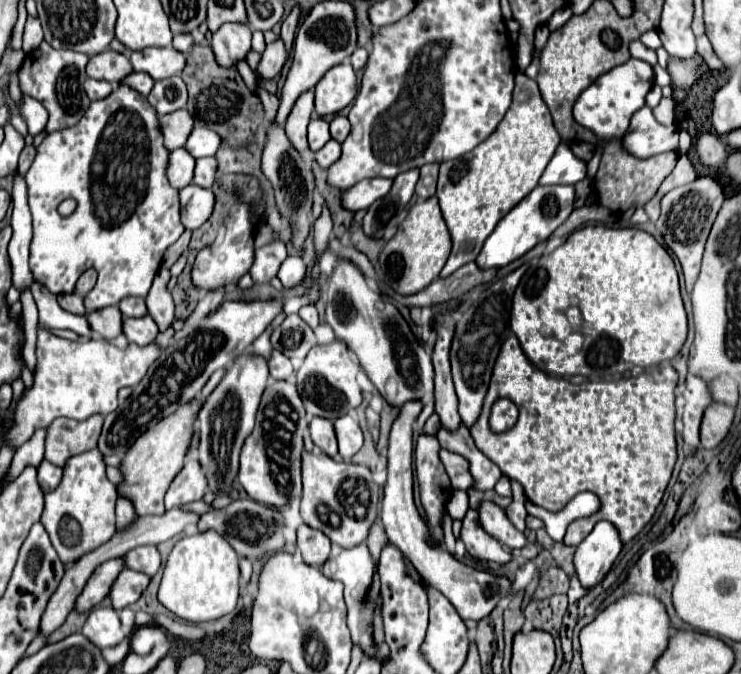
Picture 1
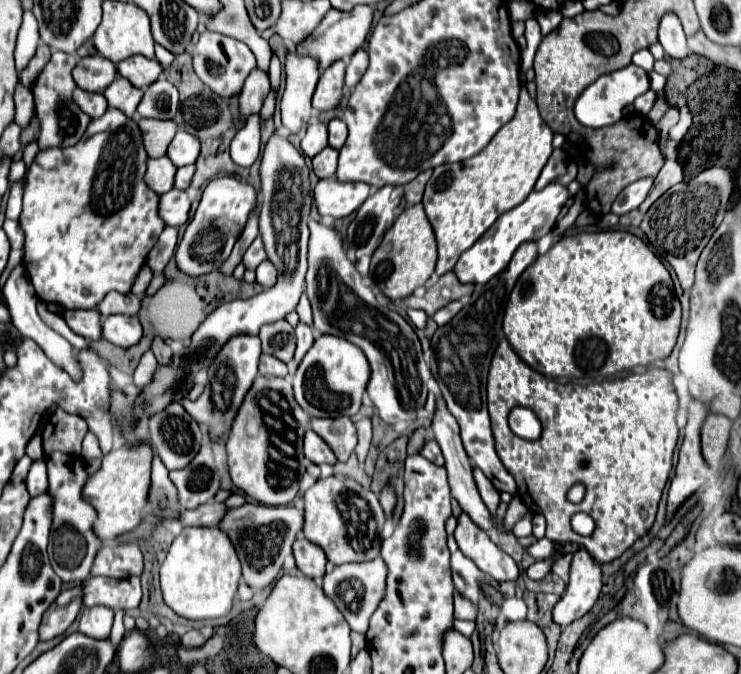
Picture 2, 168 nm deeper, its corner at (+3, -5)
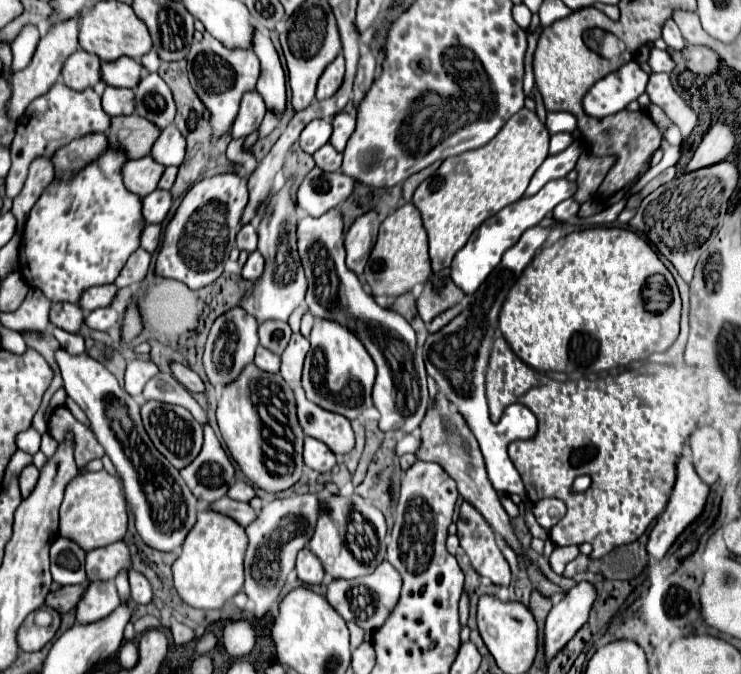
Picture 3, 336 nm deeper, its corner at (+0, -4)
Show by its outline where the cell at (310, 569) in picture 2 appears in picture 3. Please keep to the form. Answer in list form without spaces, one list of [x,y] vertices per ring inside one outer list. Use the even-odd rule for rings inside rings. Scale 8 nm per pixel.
[[[308,548],[300,550],[300,554],[298,554],[296,572],[304,584],[320,584],[324,580],[322,562],[318,562],[318,558]]]

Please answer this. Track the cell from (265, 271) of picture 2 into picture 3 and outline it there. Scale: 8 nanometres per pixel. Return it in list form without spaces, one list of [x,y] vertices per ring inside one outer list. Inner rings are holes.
[[[252,252],[244,270],[242,270],[242,276],[246,280],[258,280],[262,276],[262,272],[264,272],[264,258],[262,258],[262,254]]]

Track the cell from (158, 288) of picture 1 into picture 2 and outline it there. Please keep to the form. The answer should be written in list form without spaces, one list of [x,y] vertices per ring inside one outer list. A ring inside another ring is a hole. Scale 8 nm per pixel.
[[[155,337],[151,351],[155,353],[155,357],[157,357],[159,365],[161,365],[161,363],[171,363],[171,355],[173,355],[173,351],[169,349],[169,345],[165,345],[165,343],[163,343],[163,339],[161,339],[161,337]]]

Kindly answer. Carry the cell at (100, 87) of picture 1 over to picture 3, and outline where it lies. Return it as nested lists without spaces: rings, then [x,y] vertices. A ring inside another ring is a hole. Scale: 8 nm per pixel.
[[[56,82],[46,94],[38,96],[24,112],[24,116],[18,120],[16,138],[10,146],[12,154],[12,168],[6,178],[6,194],[14,198],[26,180],[28,166],[36,156],[52,156],[58,146],[64,146],[72,138],[88,132],[108,132],[110,130],[110,116],[102,110],[100,94],[94,88],[86,88],[82,92],[68,88],[64,82]]]

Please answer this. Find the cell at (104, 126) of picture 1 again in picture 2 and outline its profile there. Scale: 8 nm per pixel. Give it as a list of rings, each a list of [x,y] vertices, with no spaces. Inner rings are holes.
[[[107,109],[107,113],[93,119],[89,127],[105,129],[87,133],[87,137],[73,147],[39,151],[27,171],[23,213],[19,219],[25,233],[23,267],[27,277],[41,301],[61,305],[63,309],[95,309],[109,291],[129,293],[149,249],[165,227],[157,215],[159,195],[143,183],[147,153],[135,119],[127,119],[119,109]]]

